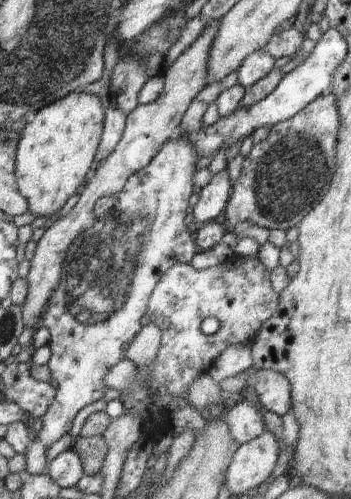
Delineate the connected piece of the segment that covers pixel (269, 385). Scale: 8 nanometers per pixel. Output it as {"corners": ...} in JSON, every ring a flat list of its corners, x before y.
{"corners":[[262,369,252,372,252,387,266,410,283,417,291,408,292,395,288,379,279,372]]}

